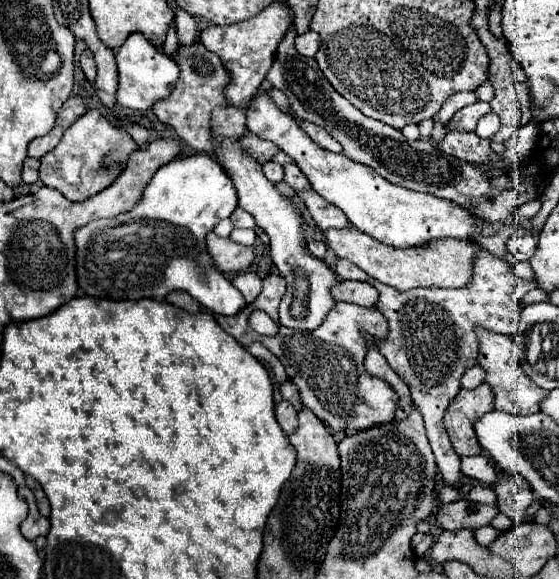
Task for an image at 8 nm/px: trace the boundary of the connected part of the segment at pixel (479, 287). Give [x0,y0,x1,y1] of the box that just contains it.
[335,249,535,489]

